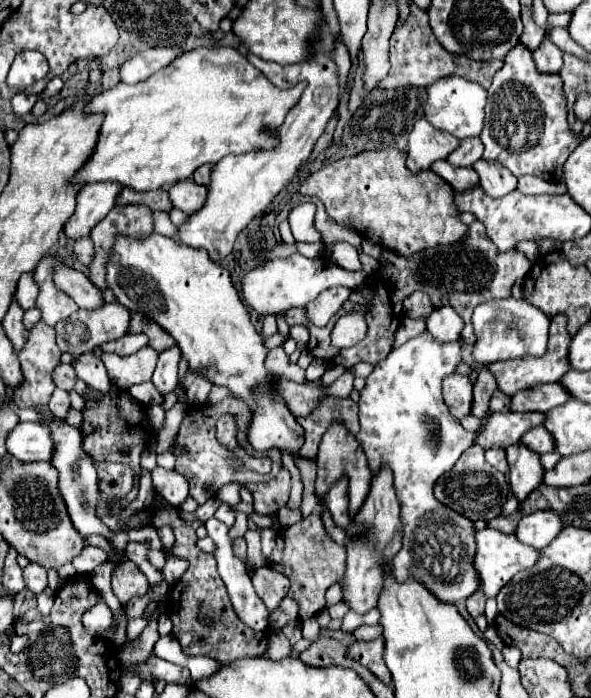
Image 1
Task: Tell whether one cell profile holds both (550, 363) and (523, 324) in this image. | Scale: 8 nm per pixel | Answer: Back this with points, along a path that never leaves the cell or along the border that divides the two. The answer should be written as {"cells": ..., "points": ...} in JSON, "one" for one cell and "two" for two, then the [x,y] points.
{"cells":"two","points":[[487,367],[488,365],[496,364],[498,361],[512,360],[525,356],[543,357],[547,351],[547,342],[549,339],[549,316]]}

